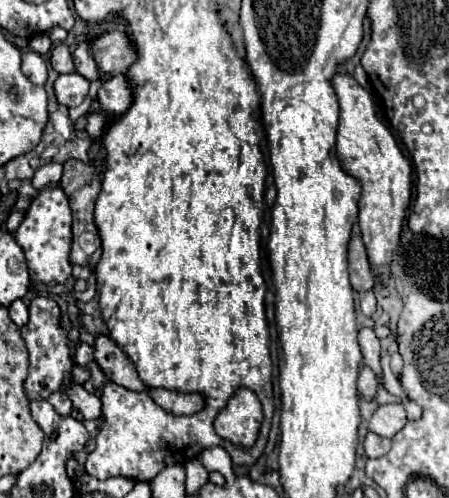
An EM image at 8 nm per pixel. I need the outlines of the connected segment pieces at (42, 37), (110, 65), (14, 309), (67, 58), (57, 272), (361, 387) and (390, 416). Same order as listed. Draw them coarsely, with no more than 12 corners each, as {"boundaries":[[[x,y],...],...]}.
{"boundaries":[[[39,34],[29,42],[29,48],[37,54],[51,50],[47,34]],[[121,30],[91,42],[101,82],[123,74],[135,50]],[[21,300],[9,306],[9,316],[19,328],[29,322],[27,306]],[[65,44],[51,50],[51,66],[57,74],[75,72],[73,56]],[[61,188],[37,194],[15,230],[31,280],[71,278],[71,208]],[[361,368],[357,390],[363,398],[373,398],[377,380],[371,368]],[[401,404],[373,412],[369,430],[393,438],[407,418]]]}

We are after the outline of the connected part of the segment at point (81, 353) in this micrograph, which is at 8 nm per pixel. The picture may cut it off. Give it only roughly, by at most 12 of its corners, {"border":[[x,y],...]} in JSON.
{"border":[[83,342],[74,354],[75,365],[84,366],[93,359],[94,350]]}

